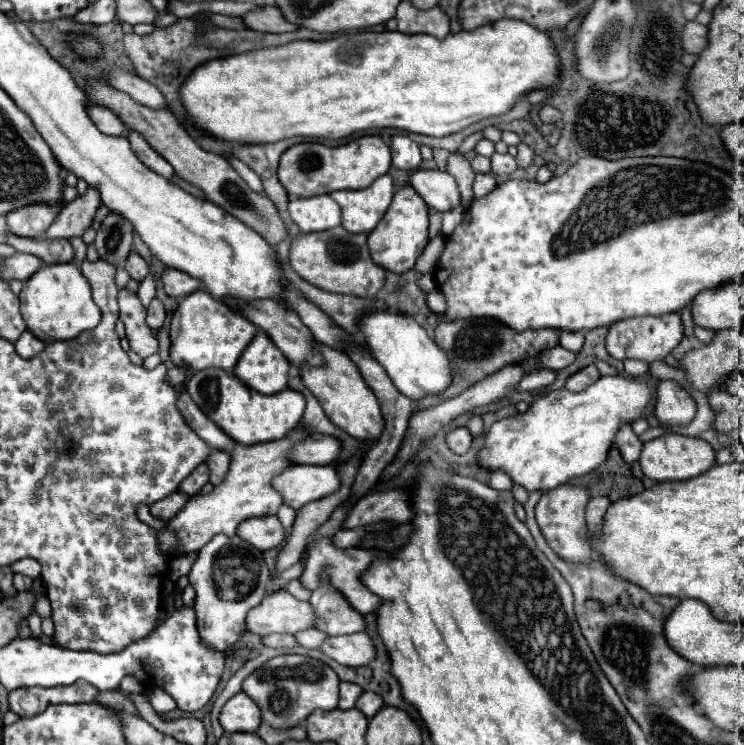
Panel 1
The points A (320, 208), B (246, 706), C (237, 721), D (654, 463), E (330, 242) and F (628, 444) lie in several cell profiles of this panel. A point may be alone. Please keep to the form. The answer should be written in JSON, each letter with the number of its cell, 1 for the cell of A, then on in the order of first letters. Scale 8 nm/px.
{"A":1,"B":2,"C":2,"D":3,"E":4,"F":5}

